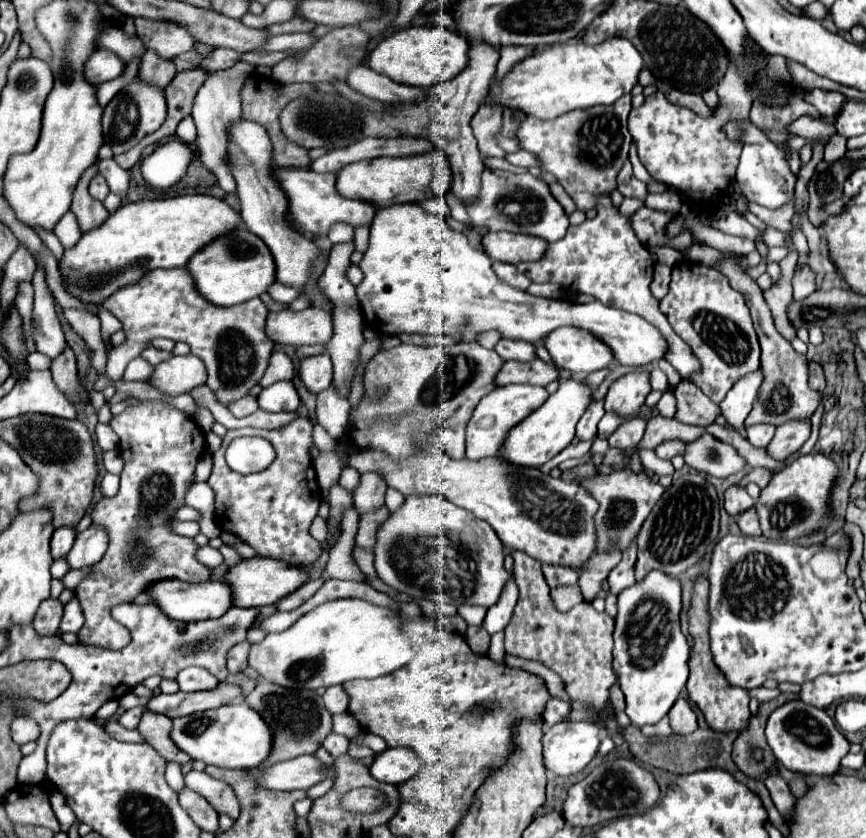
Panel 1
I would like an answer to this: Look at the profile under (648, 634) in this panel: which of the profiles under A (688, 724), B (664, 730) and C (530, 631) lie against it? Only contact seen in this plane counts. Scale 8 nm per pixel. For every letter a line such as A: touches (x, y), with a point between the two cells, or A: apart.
A: touches (673, 704)
B: touches (655, 724)
C: touches (612, 651)

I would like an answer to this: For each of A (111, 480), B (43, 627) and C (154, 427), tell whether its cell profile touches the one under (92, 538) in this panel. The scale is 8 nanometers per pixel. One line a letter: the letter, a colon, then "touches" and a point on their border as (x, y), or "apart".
A: apart
B: apart
C: touches (107, 544)

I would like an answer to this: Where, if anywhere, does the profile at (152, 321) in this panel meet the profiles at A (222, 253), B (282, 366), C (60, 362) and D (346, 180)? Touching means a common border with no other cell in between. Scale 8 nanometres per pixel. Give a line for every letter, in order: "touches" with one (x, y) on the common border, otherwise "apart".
A: touches (209, 300)
B: touches (266, 368)
C: apart
D: apart

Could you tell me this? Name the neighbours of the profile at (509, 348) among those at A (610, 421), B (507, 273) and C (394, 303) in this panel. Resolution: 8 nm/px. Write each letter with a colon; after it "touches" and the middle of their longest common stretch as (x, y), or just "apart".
A: apart
B: apart
C: touches (519, 339)

